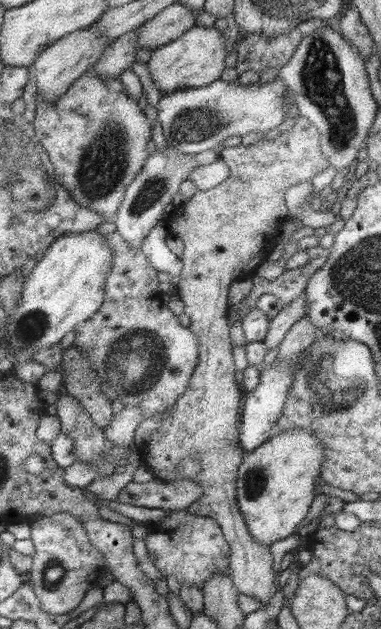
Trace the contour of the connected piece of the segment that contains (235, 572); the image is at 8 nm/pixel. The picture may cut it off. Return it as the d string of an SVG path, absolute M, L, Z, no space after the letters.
M297 114L291 122L286 124L286 133L280 134L275 139L258 141L252 145L237 145L223 147L219 158L228 166L228 177L215 188L195 191L189 201L180 204L171 211L169 219L164 220L169 234L182 240L184 249L180 255L182 269L175 286L175 293L179 295L184 304L184 313L190 318L188 329L193 332L198 340L198 359L190 374L188 387L176 398L166 412L155 431L149 433L149 441L143 443L141 450L146 453L143 464L150 467L153 476L167 482L183 480L183 475L178 472L177 466L185 456L197 458L201 466L195 479L189 479L201 488L201 497L186 511L195 516L206 516L215 520L220 526L222 536L227 541L230 554L228 557L228 571L234 587L242 594L253 596L260 602L262 609L277 590L278 577L271 568L272 555L268 546L259 544L252 539L245 519L240 513L236 500L236 475L245 451L239 447L237 439L237 426L239 424L241 403L239 403L240 390L233 375L233 356L231 355L232 341L229 339L229 324L227 318L227 290L235 279L251 276L258 264L267 260L278 234L280 224L288 215L283 192L298 182L310 181L329 163L322 155L318 130L303 116Z

